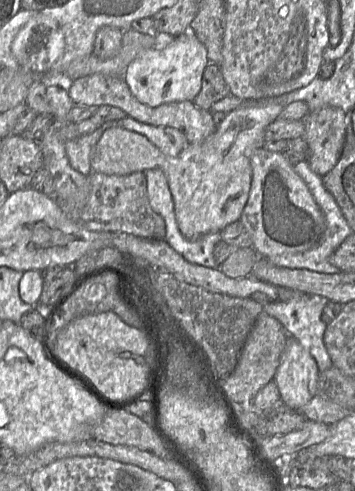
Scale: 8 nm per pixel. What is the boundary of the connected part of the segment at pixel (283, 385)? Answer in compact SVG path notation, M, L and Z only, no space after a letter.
M289 337L274 376L281 403L292 410L305 406L316 395L318 376L314 358L298 340Z

